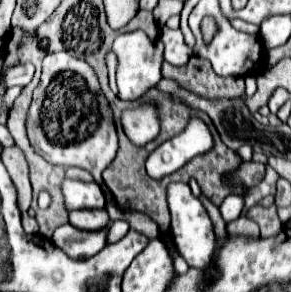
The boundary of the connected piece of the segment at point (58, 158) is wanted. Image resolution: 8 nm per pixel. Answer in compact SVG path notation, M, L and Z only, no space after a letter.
M67 51L51 53L43 59L41 81L33 91L33 103L27 113L27 137L47 163L87 169L99 185L103 183L101 173L117 153L117 133L97 75L83 59Z

